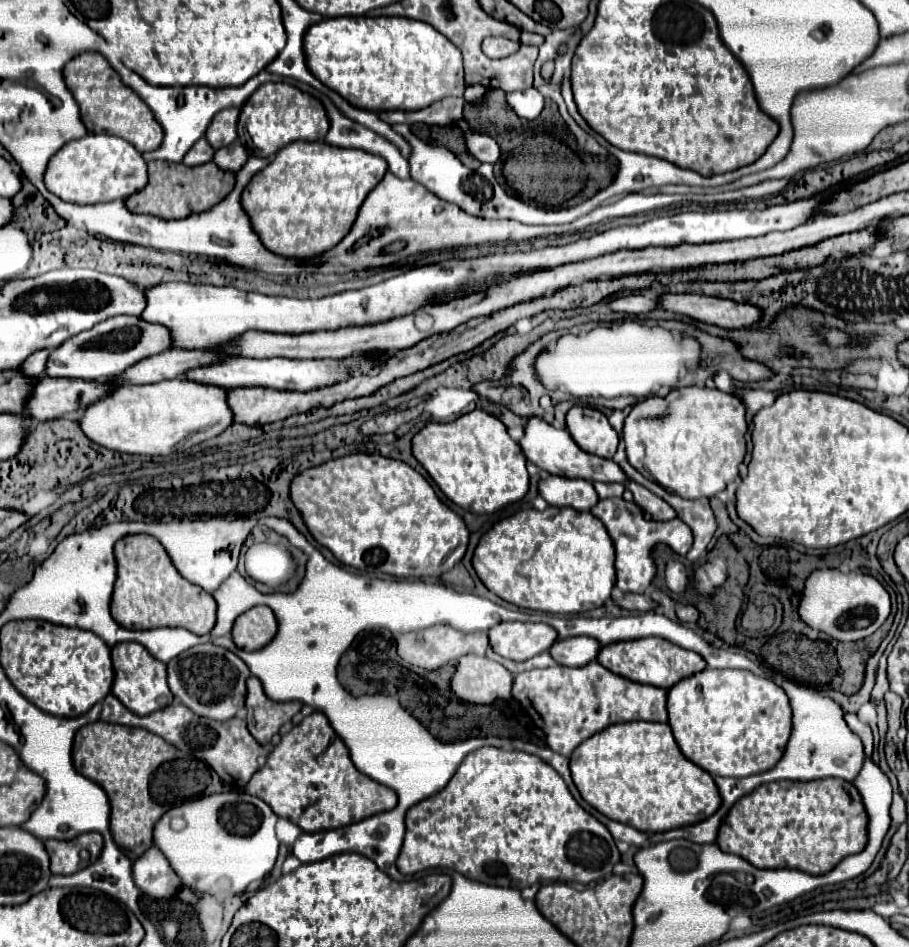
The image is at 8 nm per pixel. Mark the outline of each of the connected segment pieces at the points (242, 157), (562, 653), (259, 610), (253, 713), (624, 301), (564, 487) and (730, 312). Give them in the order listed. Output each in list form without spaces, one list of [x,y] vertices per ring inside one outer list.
[[[233,142],[231,146],[225,146],[225,148],[219,148],[215,152],[215,164],[219,164],[223,170],[241,170],[241,166],[247,162],[247,150],[239,144],[239,142]]]
[[[575,636],[557,640],[551,646],[551,656],[563,666],[585,666],[595,660],[601,650],[601,644],[589,636]]]
[[[255,606],[233,626],[233,642],[243,650],[261,650],[277,634],[277,618],[269,606]]]
[[[259,678],[247,680],[247,728],[259,744],[269,744],[279,728],[301,710],[301,702],[275,702],[263,692]]]
[[[631,294],[631,296],[621,296],[621,298],[615,298],[613,302],[609,302],[609,306],[615,310],[615,312],[621,312],[621,314],[645,314],[645,312],[653,312],[659,306],[659,300],[653,300],[653,298],[647,298],[643,294]]]
[[[547,476],[539,482],[539,494],[551,506],[569,506],[575,510],[591,510],[599,502],[593,484],[581,478]]]
[[[669,294],[661,300],[665,310],[673,310],[679,316],[687,316],[705,324],[715,324],[725,330],[751,328],[763,320],[763,310],[753,304],[743,304],[717,296],[701,294]]]

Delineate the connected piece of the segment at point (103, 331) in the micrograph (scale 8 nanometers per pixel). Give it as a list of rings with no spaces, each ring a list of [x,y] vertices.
[[[123,314],[107,318],[105,322],[93,326],[91,330],[85,330],[83,334],[77,334],[75,338],[63,342],[63,346],[51,352],[45,372],[49,376],[65,378],[119,378],[119,374],[123,374],[135,362],[161,354],[171,346],[173,346],[171,330],[167,330],[167,326],[143,322],[137,316]]]

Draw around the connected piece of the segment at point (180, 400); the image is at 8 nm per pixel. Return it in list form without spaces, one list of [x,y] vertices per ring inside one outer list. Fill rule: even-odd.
[[[175,378],[157,384],[123,386],[111,396],[91,404],[79,418],[79,424],[83,426],[87,438],[115,452],[149,456],[185,452],[195,444],[219,436],[233,422],[233,414],[227,406],[229,390],[201,384],[203,382],[191,382],[189,378]],[[147,420],[157,422],[147,426]]]

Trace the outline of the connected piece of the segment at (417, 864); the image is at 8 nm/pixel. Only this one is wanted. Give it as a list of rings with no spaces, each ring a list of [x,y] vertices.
[[[481,748],[477,752],[471,752],[469,756],[465,756],[465,760],[461,762],[459,770],[455,772],[455,776],[451,778],[449,786],[441,792],[437,792],[435,796],[411,806],[407,810],[407,834],[405,834],[405,842],[403,842],[403,848],[401,848],[401,854],[397,858],[397,868],[401,874],[415,874],[415,872],[421,872],[421,870],[429,870],[429,868],[451,868],[463,876],[469,876],[477,882],[485,882],[485,884],[493,884],[493,886],[505,886],[505,888],[517,888],[517,890],[523,890],[531,884],[537,884],[537,882],[547,882],[547,880],[561,880],[561,882],[581,882],[581,884],[589,884],[593,880],[599,880],[599,878],[605,878],[613,872],[613,866],[621,860],[621,854],[617,850],[617,844],[611,836],[611,832],[597,820],[593,818],[589,812],[585,812],[577,800],[571,796],[565,780],[547,764],[543,762],[539,756],[533,756],[533,754],[527,754],[527,752],[519,752],[519,750],[513,750],[513,752],[507,752],[507,750],[501,750],[501,748]]]

